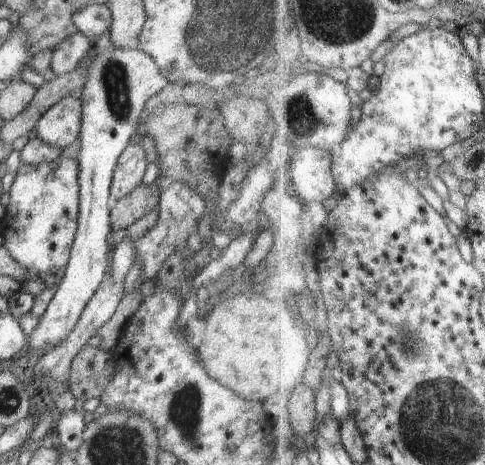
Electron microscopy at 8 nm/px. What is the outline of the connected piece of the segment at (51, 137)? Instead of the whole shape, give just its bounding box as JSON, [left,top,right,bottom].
[37,95,82,148]

